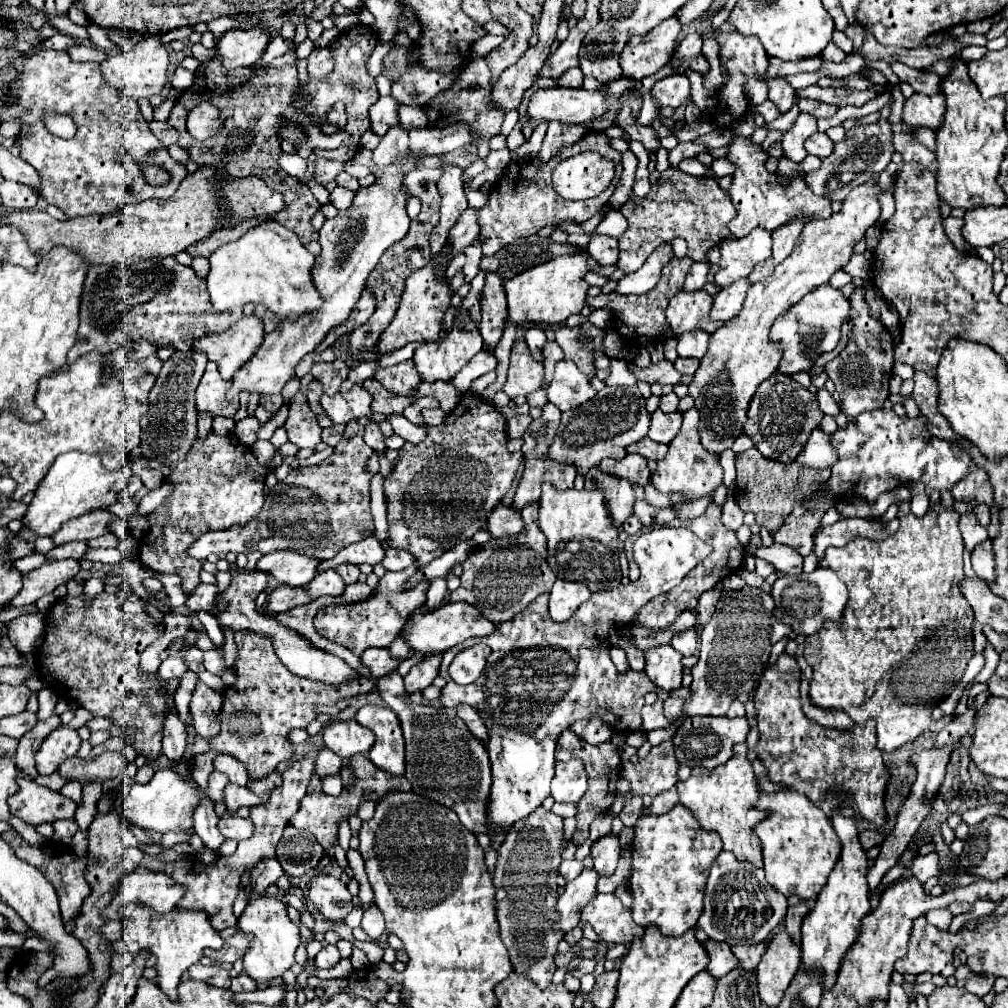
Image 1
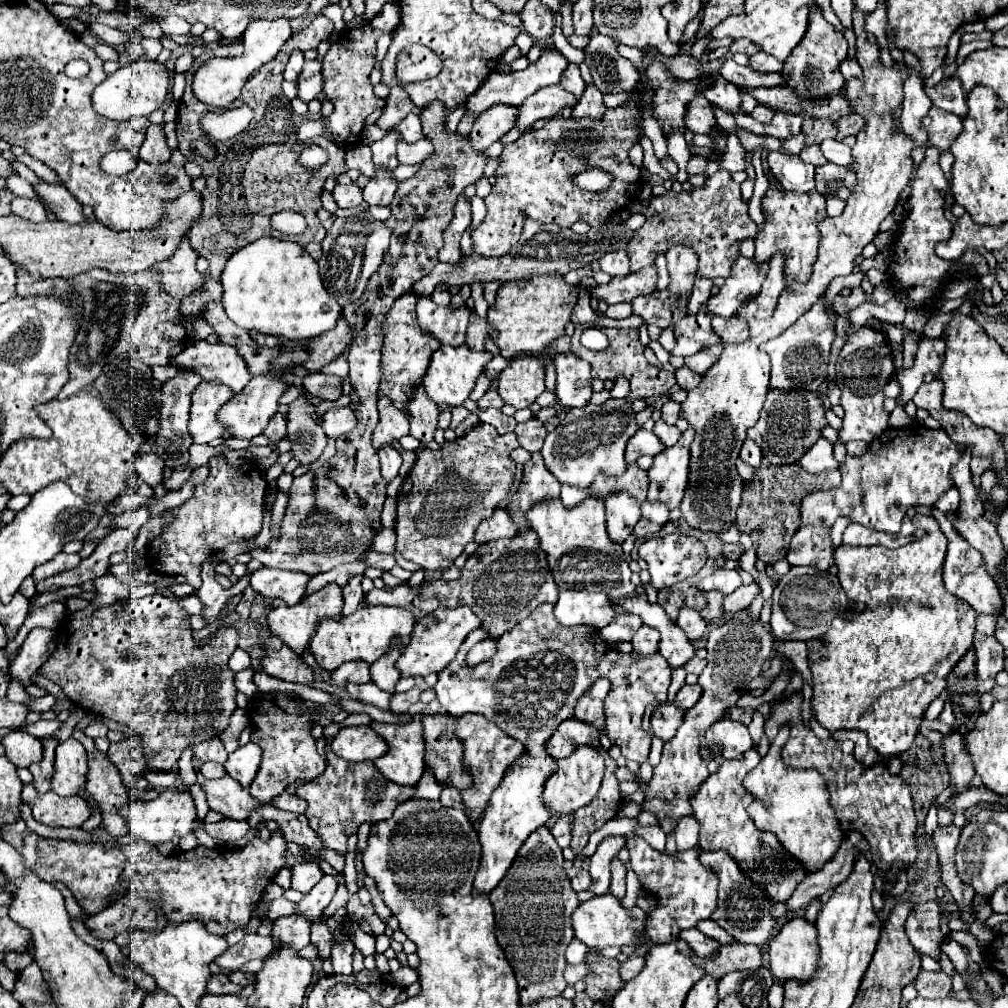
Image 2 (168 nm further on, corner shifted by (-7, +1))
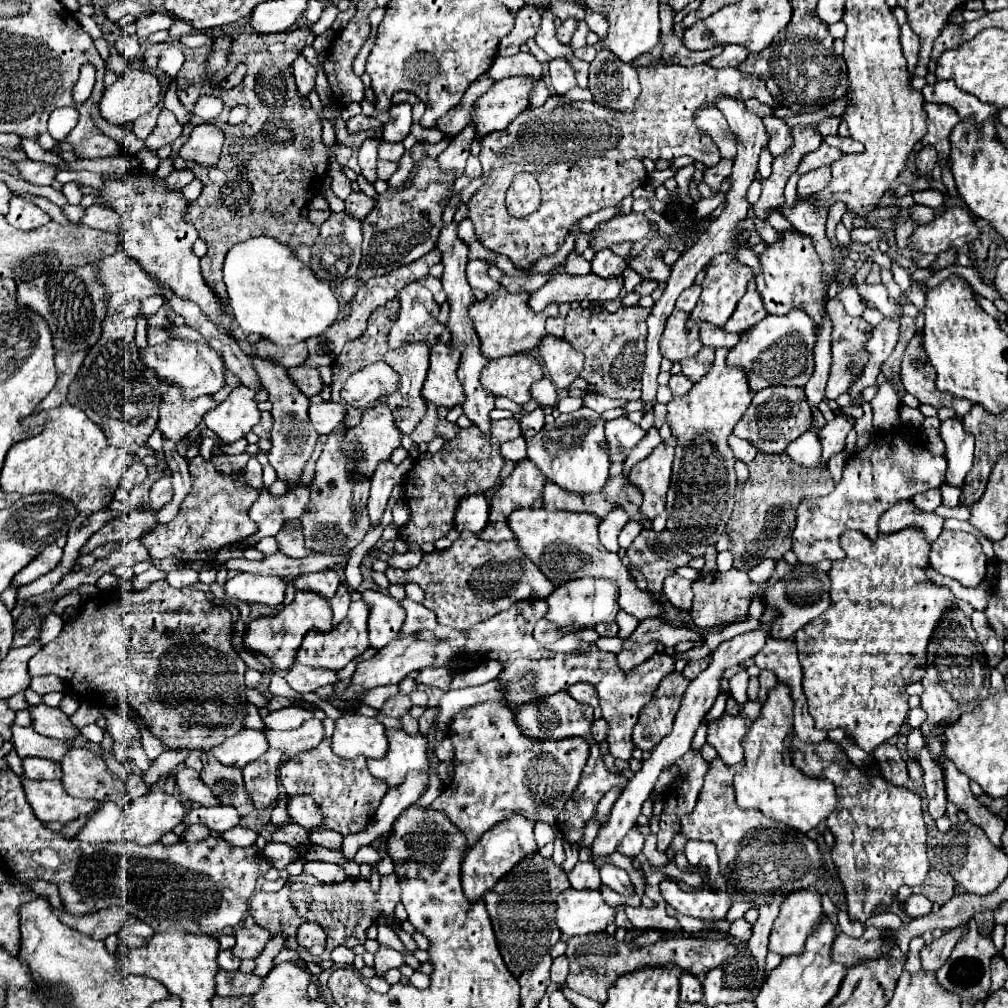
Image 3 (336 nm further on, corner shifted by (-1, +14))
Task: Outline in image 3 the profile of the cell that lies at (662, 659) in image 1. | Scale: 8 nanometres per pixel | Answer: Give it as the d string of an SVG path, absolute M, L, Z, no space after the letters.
M520 508L508 516L510 530L516 536L516 542L524 556L528 556L534 566L554 584L560 586L574 578L610 578L616 582L620 590L620 608L628 614L644 620L648 616L660 616L662 604L650 598L646 592L636 588L636 582L630 580L630 570L620 562L618 554L606 552L598 540L598 524L600 520L594 514L578 514L578 512L548 512L544 508Z

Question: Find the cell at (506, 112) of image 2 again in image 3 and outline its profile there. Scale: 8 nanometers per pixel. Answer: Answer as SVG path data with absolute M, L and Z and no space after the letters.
M472 126L464 128L448 144L448 148L436 158L438 168L442 168L442 172L452 172L456 178L460 178L464 174L464 166L466 166L466 160L470 156L470 144L474 140L472 136L474 136L474 128Z

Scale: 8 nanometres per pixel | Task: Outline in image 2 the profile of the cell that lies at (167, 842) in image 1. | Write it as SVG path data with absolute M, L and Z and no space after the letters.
M224 819L220 823L206 823L204 831L220 841L240 841L242 837L246 837L246 833L250 831L248 821L232 821L232 819Z

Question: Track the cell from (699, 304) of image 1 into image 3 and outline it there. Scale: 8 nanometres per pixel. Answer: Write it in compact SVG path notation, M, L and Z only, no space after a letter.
M674 310L668 316L666 330L660 340L660 352L670 362L682 362L688 356L698 354L702 348L698 332L696 330L686 332L686 320L688 320L688 314L680 312L680 310Z

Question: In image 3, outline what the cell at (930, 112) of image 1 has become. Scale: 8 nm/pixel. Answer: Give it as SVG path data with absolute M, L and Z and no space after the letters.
M924 104L928 114L928 132L922 138L924 146L932 146L938 152L938 158L950 156L950 132L960 122L958 114L950 106L942 104Z

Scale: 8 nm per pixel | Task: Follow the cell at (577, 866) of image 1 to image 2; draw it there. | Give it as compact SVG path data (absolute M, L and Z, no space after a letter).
M580 869L574 877L572 877L572 887L574 891L586 891L590 887L590 875L586 869Z

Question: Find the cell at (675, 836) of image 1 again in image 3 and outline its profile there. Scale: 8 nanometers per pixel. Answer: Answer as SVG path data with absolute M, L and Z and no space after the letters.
M634 826L626 836L624 836L624 840L622 840L622 844L618 844L618 848L616 848L620 854L624 854L624 856L638 856L638 852L642 850L642 834L640 834L640 830Z

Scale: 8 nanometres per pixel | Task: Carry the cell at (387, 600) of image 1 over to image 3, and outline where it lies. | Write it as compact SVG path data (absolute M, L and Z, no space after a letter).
M358 600L358 602L352 602L350 604L350 610L348 610L348 616L338 624L338 628L334 628L332 632L328 634L318 634L318 632L310 632L302 646L300 646L300 652L298 652L298 662L300 664L306 664L306 666L312 666L312 668L326 668L326 670L340 670L344 668L352 658L364 654L364 650L368 648L368 628L366 628L366 622L368 622L368 606Z

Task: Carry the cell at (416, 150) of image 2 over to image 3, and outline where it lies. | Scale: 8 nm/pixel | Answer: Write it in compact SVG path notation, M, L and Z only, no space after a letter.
M380 142L380 148L378 148L378 158L380 160L388 160L388 162L400 162L404 154L404 146L402 144L390 144L390 142Z

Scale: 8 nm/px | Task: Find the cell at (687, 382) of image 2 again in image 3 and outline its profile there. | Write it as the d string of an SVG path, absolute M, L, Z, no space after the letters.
M676 374L676 376L670 378L668 388L672 390L672 396L678 398L678 396L682 396L682 394L688 394L688 390L692 388L692 382L690 382L684 374Z

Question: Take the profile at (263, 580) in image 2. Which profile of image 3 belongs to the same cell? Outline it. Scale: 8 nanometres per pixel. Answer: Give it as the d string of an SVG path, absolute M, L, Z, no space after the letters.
M240 572L224 586L226 596L244 602L248 606L262 604L270 610L278 610L284 600L286 582L280 576L260 576L260 574L248 574Z

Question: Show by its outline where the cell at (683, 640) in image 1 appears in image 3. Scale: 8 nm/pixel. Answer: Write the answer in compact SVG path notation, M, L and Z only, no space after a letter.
M672 574L672 576L668 576L666 580L664 580L664 596L666 596L666 600L674 606L674 608L678 608L678 610L690 610L690 606L692 606L692 588L690 588L690 580L686 580L686 578L680 578L680 576L676 576L676 574Z

